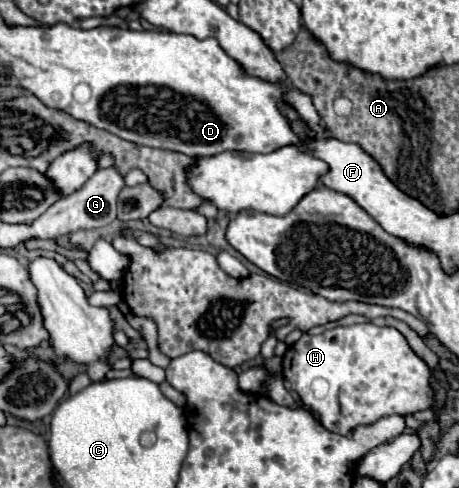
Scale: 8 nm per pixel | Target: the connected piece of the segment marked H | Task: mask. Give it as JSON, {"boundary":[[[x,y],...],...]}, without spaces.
{"boundary":[[[370,322],[336,326],[318,336],[302,334],[302,338],[290,346],[282,358],[282,376],[292,384],[292,390],[300,396],[300,400],[320,414],[322,426],[336,434],[348,434],[356,426],[372,424],[382,416],[408,416],[412,412],[434,406],[434,392],[428,386],[430,374],[430,366],[410,350],[398,330],[378,328]]]}

